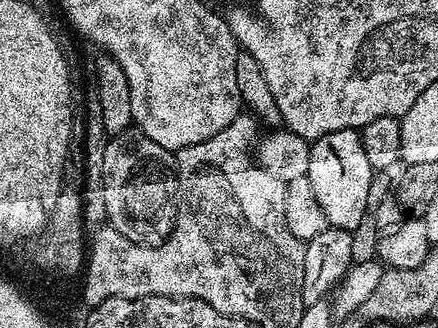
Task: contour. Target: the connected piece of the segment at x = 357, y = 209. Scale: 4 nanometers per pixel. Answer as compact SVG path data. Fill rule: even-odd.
M338 129L326 133L310 146L308 180L314 189L314 197L326 213L330 227L346 229L353 233L364 223L364 214L369 214L368 194L372 191L374 172L370 161L366 161L366 149L362 149L360 131L356 129Z

